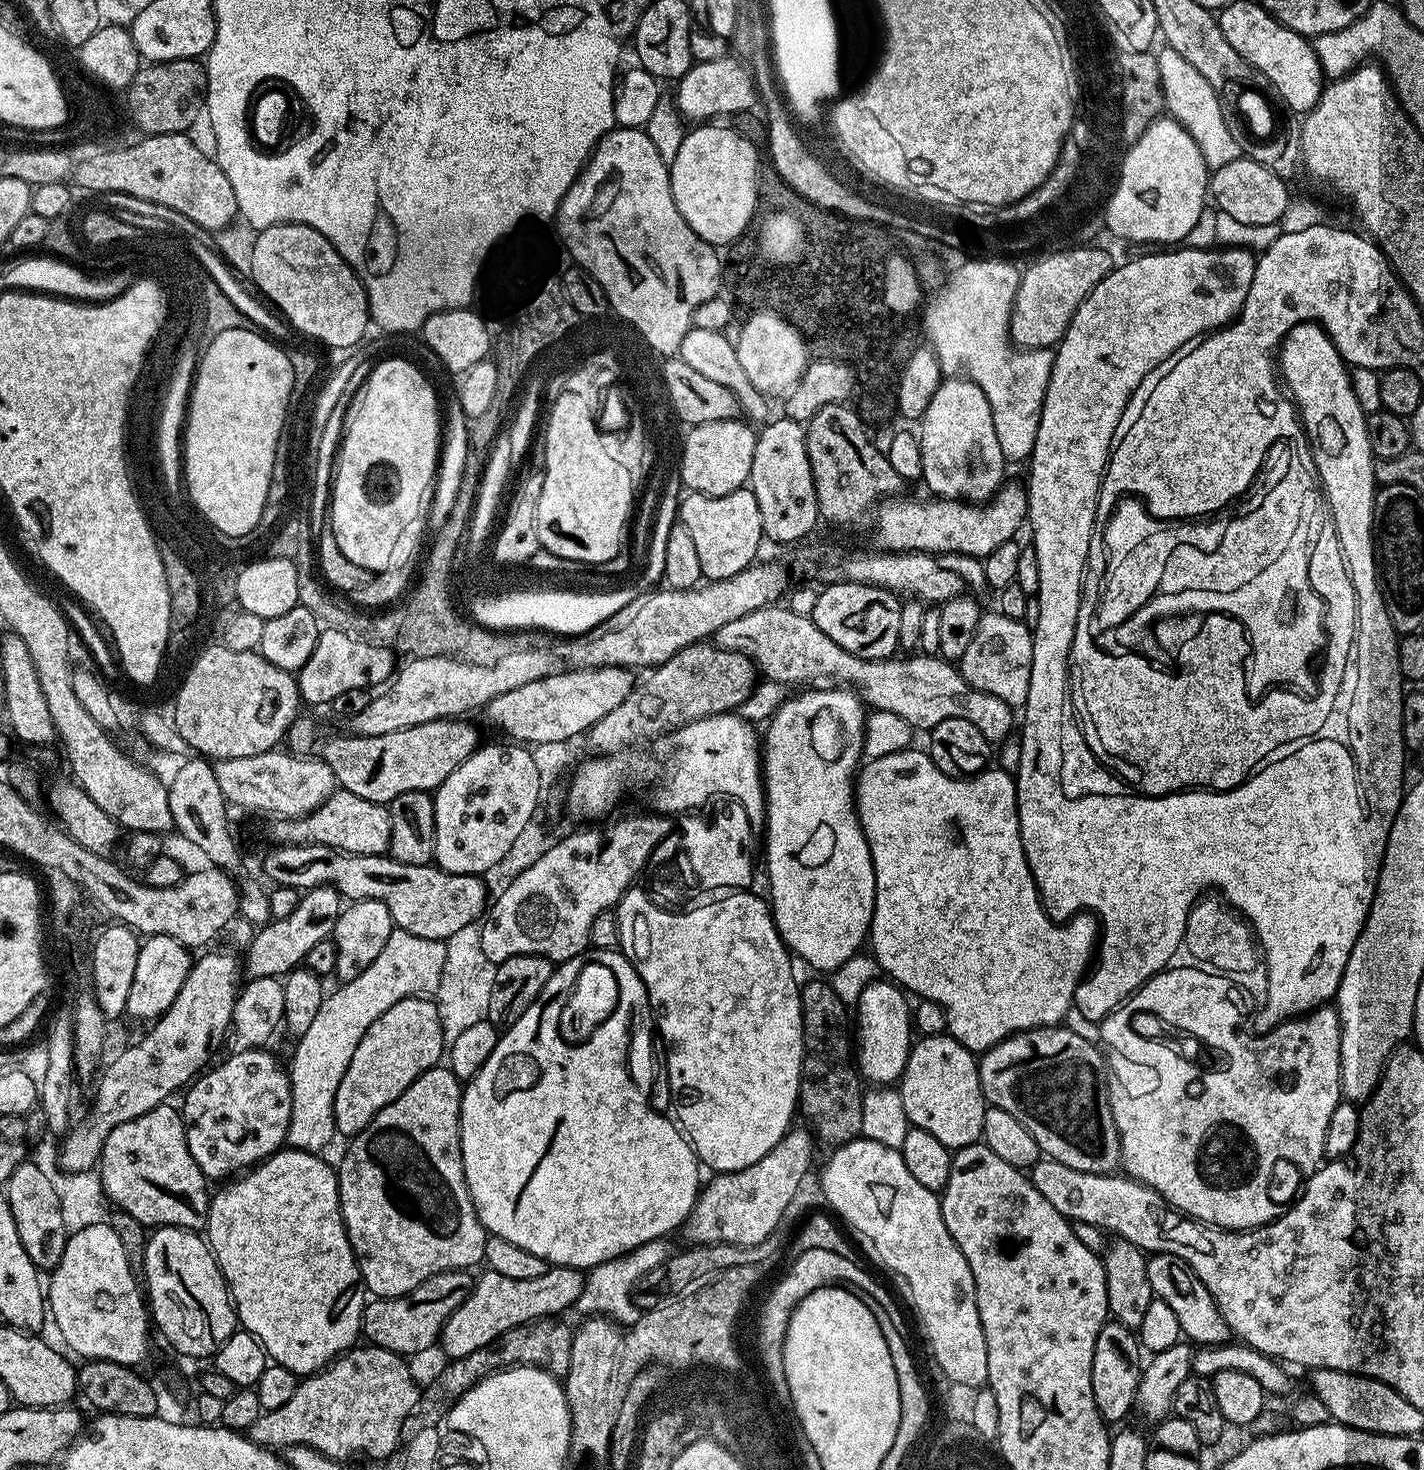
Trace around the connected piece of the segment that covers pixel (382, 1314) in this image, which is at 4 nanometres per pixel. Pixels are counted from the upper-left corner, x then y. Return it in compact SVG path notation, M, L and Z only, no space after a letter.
M468 1270L439 1272L405 1296L369 1299L364 1305L363 1339L377 1348L397 1352L405 1358L412 1357L416 1351L424 1350L439 1341L444 1323L454 1314L454 1310L458 1310L458 1306L462 1306L462 1302L466 1302L473 1283L473 1273Z

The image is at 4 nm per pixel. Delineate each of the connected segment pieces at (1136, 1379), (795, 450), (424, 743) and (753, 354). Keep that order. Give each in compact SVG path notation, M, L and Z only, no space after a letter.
M1109 1319L1098 1332L1098 1342L1094 1342L1094 1366L1090 1366L1090 1382L1094 1386L1094 1406L1098 1406L1100 1416L1106 1422L1120 1420L1136 1403L1136 1391L1140 1385L1142 1371L1142 1349L1133 1329Z
M773 419L759 429L748 479L758 502L760 531L776 544L792 544L800 540L820 520L814 490L812 467L808 457L806 428L799 420Z
M305 714L297 715L296 720L288 727L285 736L287 749L293 755L319 754L335 774L337 785L348 793L356 794L358 798L375 804L389 805L392 800L409 790L435 791L442 782L453 773L479 747L477 730L464 718L442 718L414 725L396 732L388 732L381 736L357 736L348 734L328 739L324 744L324 736L317 722Z
M756 310L751 315L741 326L740 337L734 340L738 359L747 377L762 395L767 398L783 397L802 378L810 363L810 349L796 327L775 312Z

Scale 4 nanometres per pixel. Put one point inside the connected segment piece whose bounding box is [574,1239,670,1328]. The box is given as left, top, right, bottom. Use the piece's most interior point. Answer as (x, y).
(607, 1290)

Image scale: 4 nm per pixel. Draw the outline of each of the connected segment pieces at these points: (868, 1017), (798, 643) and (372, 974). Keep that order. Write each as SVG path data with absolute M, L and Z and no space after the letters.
M877 978L864 990L854 1005L854 1060L858 1071L872 1086L892 1086L899 1081L914 1043L914 1025L909 997L899 984Z
M781 606L759 608L750 614L742 614L742 618L734 618L734 622L726 622L716 631L714 640L726 650L734 650L738 654L746 654L756 663L757 669L767 679L777 680L779 684L791 686L797 684L797 689L821 692L831 688L846 688L855 690L865 705L872 710L890 710L890 714L898 714L898 718L906 718L906 722L914 730L930 732L932 728L944 722L946 718L960 717L978 727L984 737L993 744L1003 743L1013 732L1013 707L1002 698L978 690L970 686L960 674L959 667L939 655L917 654L910 660L889 658L886 660L863 660L850 650L842 650L838 642L826 638L822 630L812 621L811 615L791 612Z
M393 930L390 942L382 946L382 954L358 974L358 978L343 981L337 992L329 991L325 995L322 1006L318 1006L318 1014L314 1014L314 1022L310 1022L310 1030L299 1033L296 1050L292 1054L292 1068L287 1069L288 1081L292 1083L292 1109L290 1110L290 1126L288 1127L287 1147L297 1148L303 1152L323 1153L324 1147L337 1135L334 1122L334 1094L338 1094L338 1082L342 1082L342 1074L346 1074L346 1066L350 1066L350 1058L354 1058L354 1050L358 1050L358 1042L362 1042L362 1034L394 1006L407 996L423 996L435 993L438 982L442 978L442 966L446 962L446 943L443 940L427 940L418 938L409 932Z

